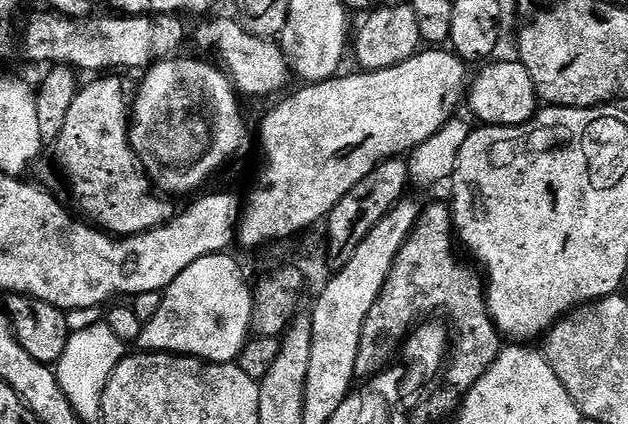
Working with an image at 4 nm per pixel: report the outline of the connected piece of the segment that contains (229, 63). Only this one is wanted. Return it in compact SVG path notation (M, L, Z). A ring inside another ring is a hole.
M235 18L212 19L202 24L196 31L196 43L202 50L209 51L213 55L209 56L228 72L229 79L241 96L253 95L256 99L264 99L267 95L279 96L289 90L288 82L294 79L294 68L279 42L257 38Z

